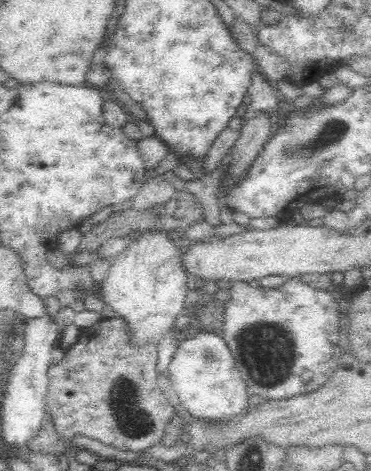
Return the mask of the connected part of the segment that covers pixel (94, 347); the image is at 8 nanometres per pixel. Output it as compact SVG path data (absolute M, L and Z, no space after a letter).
M123 317L101 318L85 329L81 329L79 341L65 354L65 360L59 366L49 368L48 389L45 402L46 411L55 419L55 430L65 439L75 433L89 436L119 450L131 450L135 453L147 451L161 445L169 424L175 418L171 404L165 402L157 386L157 362L159 346L156 338L137 340L129 321Z

